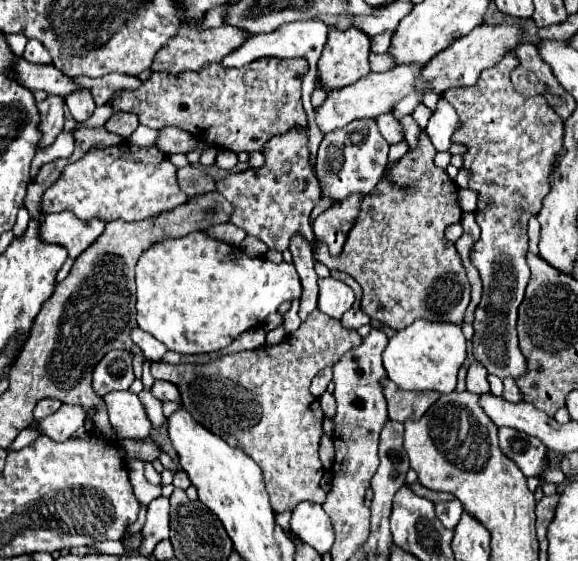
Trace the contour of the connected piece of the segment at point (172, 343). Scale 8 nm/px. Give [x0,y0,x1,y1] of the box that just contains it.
[135,232,301,354]

